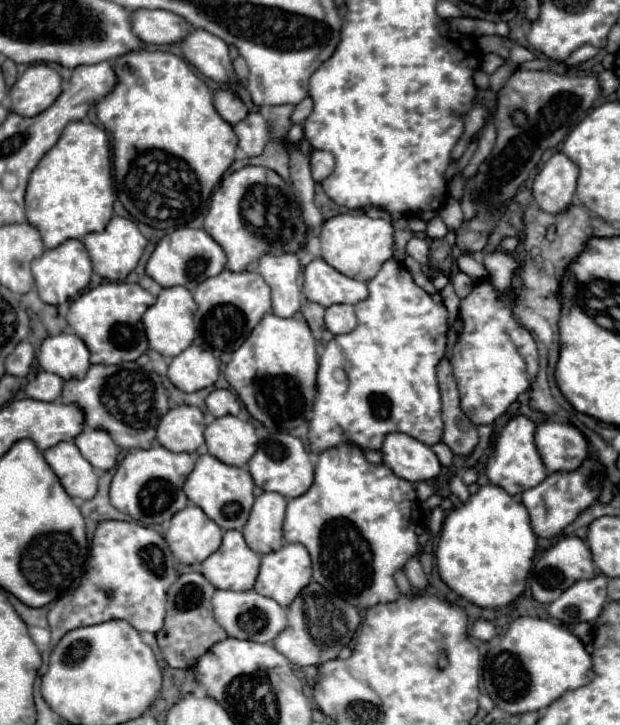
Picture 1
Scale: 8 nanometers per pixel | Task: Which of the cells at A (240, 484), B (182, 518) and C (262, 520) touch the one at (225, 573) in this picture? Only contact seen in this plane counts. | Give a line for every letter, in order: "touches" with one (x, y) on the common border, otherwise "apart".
A: touches (232, 529)
B: touches (215, 551)
C: touches (247, 544)

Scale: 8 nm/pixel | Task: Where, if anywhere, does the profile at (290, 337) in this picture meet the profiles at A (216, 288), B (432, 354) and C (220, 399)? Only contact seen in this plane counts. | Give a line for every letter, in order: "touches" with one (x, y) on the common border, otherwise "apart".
A: touches (251, 332)
B: touches (312, 407)
C: touches (240, 400)

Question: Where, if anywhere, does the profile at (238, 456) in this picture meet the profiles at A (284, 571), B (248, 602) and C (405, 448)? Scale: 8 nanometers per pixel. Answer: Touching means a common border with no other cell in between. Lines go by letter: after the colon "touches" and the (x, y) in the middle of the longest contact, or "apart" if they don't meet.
A: apart
B: apart
C: apart

